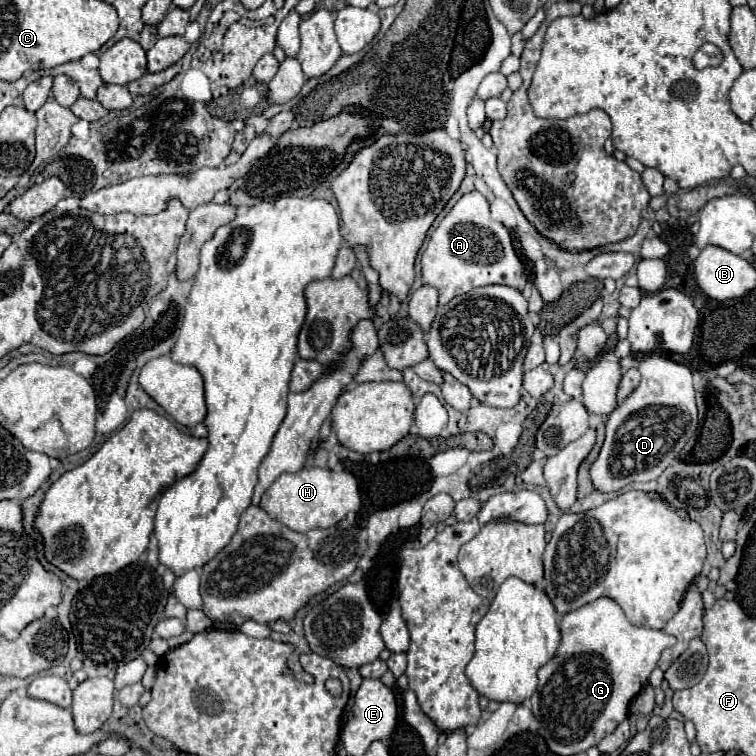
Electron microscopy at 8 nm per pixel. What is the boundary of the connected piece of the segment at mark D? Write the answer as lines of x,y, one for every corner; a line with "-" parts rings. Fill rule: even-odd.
653,353
639,363
639,371
639,387
607,419
607,437
591,467
591,479
599,491
619,491
629,483
657,479
699,429
689,367

